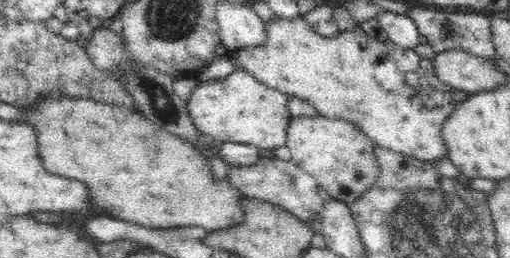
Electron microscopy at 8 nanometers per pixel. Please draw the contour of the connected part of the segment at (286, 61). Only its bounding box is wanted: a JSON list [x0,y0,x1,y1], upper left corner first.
[229,16,459,165]

